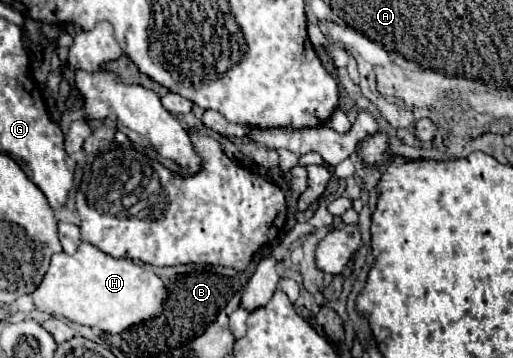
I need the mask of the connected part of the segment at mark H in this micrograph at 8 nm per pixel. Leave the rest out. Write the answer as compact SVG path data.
M82 242L72 256L66 252L52 254L40 286L30 294L38 310L82 326L96 326L108 334L120 334L142 320L158 316L166 296L164 282L148 266L128 258L112 258L90 242Z

